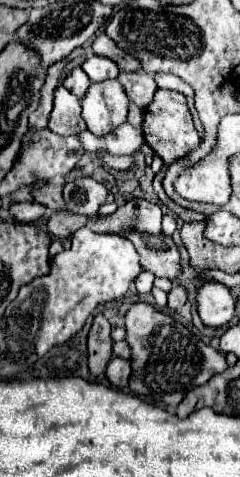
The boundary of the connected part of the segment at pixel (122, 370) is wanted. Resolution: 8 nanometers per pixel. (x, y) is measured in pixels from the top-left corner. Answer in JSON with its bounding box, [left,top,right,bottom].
[106,358,130,388]

